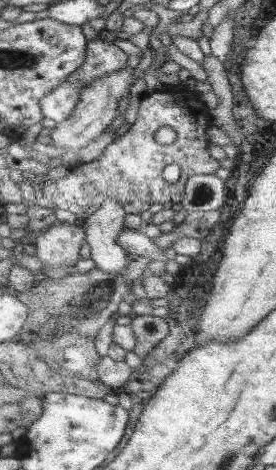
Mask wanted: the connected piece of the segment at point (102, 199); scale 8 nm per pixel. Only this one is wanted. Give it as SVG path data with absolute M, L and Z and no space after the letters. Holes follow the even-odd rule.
M178 85L169 86L166 89L160 89L151 94L147 94L141 101L140 110L137 120L131 125L131 129L126 135L118 138L112 145L109 145L105 152L90 163L77 164L77 166L66 177L60 180L46 179L41 190L43 196L50 203L48 211L54 211L56 208L69 210L84 219L95 214L109 199L117 199L121 204L127 206L133 201L149 201L155 203L173 204L180 203L186 195L186 184L190 178L196 177L198 174L215 174L221 164L211 156L209 146L211 146L210 138L207 136L207 128L213 126L214 118L212 117L212 109L205 102L199 99L199 93L194 91L186 91ZM170 126L177 130L178 139L171 145L159 144L155 134L163 128ZM171 164L181 166L181 179L176 184L171 185L165 181L165 168Z

